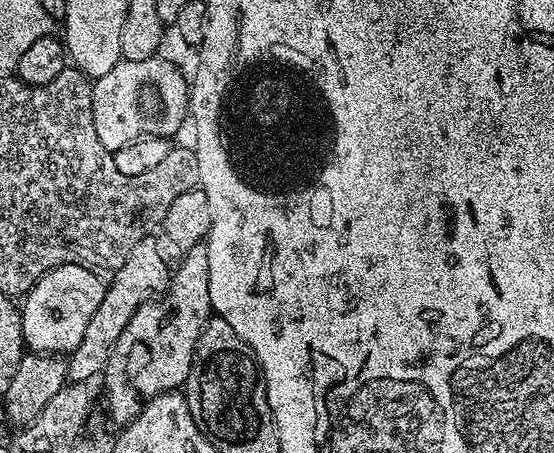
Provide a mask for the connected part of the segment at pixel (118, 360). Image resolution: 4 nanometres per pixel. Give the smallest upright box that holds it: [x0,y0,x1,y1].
[103,244,213,424]

